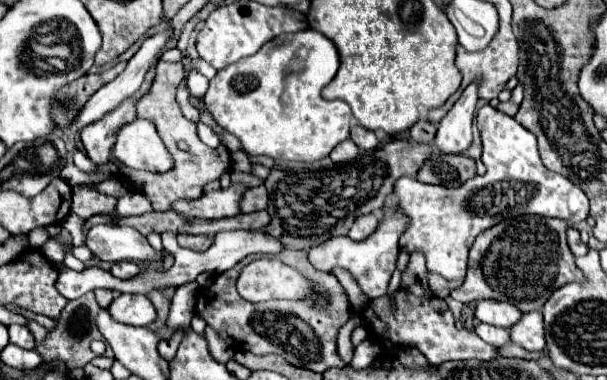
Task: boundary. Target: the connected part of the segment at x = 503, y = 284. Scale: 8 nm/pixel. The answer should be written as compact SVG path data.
M537 215L511 217L485 229L469 251L465 283L451 291L451 297L461 303L473 303L481 299L507 301L523 313L541 309L555 289L571 281L583 281L583 273L575 265L573 253L567 247L565 231L567 223L563 219Z

